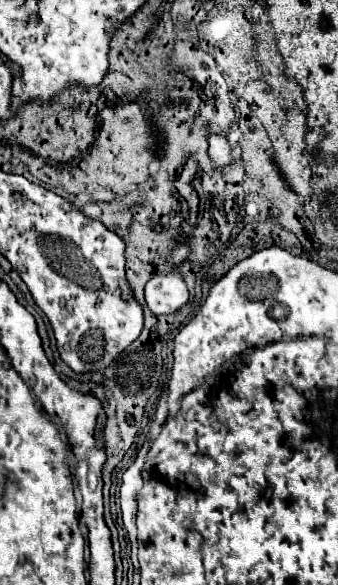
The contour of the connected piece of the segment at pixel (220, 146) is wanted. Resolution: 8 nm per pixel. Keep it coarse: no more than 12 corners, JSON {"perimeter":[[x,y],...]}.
{"perimeter":[[210,136],[210,158],[216,168],[232,162],[224,136]]}

